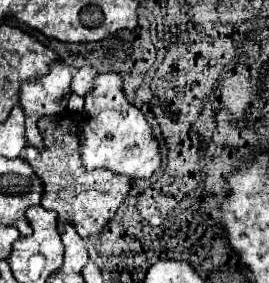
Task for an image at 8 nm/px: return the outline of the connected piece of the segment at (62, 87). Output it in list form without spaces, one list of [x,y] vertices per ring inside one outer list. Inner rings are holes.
[[[52,63],[50,73],[38,81],[22,81],[20,101],[26,113],[26,137],[32,147],[44,149],[36,123],[40,117],[62,113],[68,107],[70,81],[72,73],[64,63]]]

